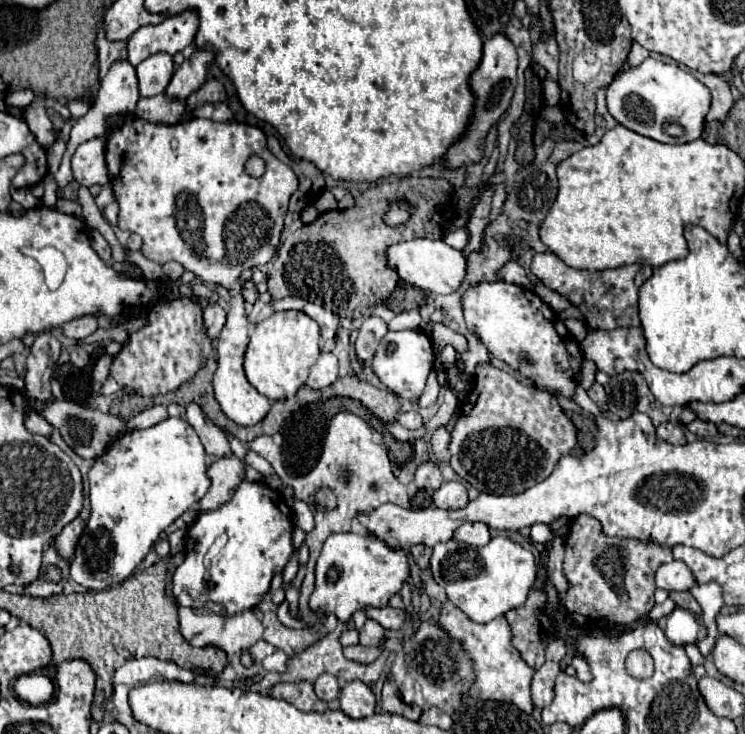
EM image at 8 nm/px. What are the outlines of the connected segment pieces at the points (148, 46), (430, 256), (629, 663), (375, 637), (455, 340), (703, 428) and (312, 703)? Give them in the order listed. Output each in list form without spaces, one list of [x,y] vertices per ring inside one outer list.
[[[193,9],[171,15],[159,25],[141,27],[129,37],[127,59],[131,65],[139,65],[153,53],[163,51],[175,55],[193,43],[197,27],[199,27],[199,15]]]
[[[413,239],[413,241],[391,245],[387,249],[387,261],[389,261],[389,267],[397,269],[399,277],[403,281],[407,281],[423,291],[437,293],[437,295],[455,293],[467,275],[465,253],[449,247],[443,239],[435,239],[435,241],[433,239]]]
[[[634,650],[626,658],[626,669],[629,675],[637,679],[650,678],[654,672],[652,657],[644,650]]]
[[[367,619],[365,625],[359,629],[359,635],[361,635],[359,645],[379,645],[379,641],[385,635],[385,629],[377,621]]]
[[[429,323],[425,331],[431,337],[435,349],[443,349],[445,345],[453,345],[457,353],[463,353],[467,349],[467,341],[463,341],[463,335],[451,331],[449,327],[445,327],[441,323]]]
[[[695,419],[693,423],[687,425],[687,429],[689,429],[691,433],[695,433],[697,437],[701,437],[701,439],[705,439],[705,437],[715,437],[715,435],[719,433],[719,431],[717,431],[717,425],[707,423],[707,421],[703,421],[703,419]]]
[[[307,681],[301,683],[277,683],[271,691],[273,697],[283,699],[287,703],[293,703],[301,711],[327,711],[331,709],[329,703],[317,699],[313,685]]]

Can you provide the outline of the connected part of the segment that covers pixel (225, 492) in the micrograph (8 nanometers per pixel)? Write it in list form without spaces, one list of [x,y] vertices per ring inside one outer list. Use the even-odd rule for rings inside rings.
[[[235,455],[221,457],[209,465],[207,473],[211,479],[211,487],[207,495],[199,501],[199,513],[217,509],[233,497],[233,491],[241,485],[245,477],[245,461]]]

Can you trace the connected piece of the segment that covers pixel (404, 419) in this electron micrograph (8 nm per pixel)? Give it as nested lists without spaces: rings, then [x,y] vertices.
[[[407,411],[407,413],[399,413],[397,421],[407,427],[407,429],[419,429],[423,427],[423,421],[421,421],[421,415],[417,411]]]

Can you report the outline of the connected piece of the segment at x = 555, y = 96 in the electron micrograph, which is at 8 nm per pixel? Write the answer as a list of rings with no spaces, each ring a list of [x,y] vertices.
[[[551,79],[543,81],[543,101],[545,105],[559,105],[559,85]]]

